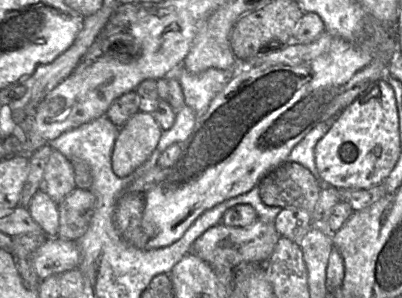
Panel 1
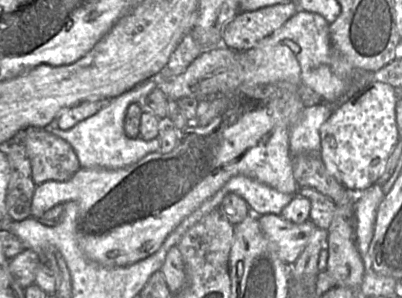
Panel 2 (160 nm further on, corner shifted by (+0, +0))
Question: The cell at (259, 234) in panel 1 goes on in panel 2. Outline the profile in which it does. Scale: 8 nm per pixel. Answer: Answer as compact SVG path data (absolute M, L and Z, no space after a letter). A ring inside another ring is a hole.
M264 214L258 216L260 227L274 245L279 258L292 265L306 247L317 226L309 219L295 224L281 215Z

